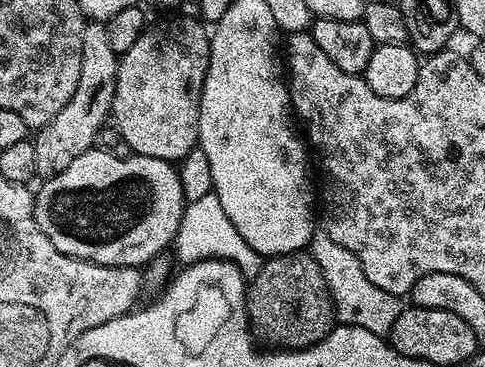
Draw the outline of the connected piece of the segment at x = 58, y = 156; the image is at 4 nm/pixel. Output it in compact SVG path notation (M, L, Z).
M88 21L83 27L83 47L81 48L81 80L77 80L77 88L73 96L69 96L69 104L49 120L49 124L38 127L34 131L35 173L40 179L46 180L54 174L65 172L77 156L92 149L99 137L99 129L108 121L117 72L119 71L120 55L113 52L109 45L107 27L102 22Z

